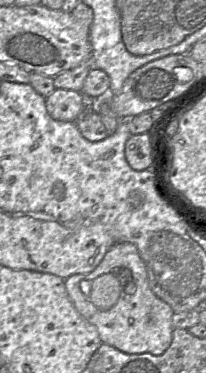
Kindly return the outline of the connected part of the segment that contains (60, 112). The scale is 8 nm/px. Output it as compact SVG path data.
M55 88L45 104L48 114L60 121L76 122L86 111L80 91Z

